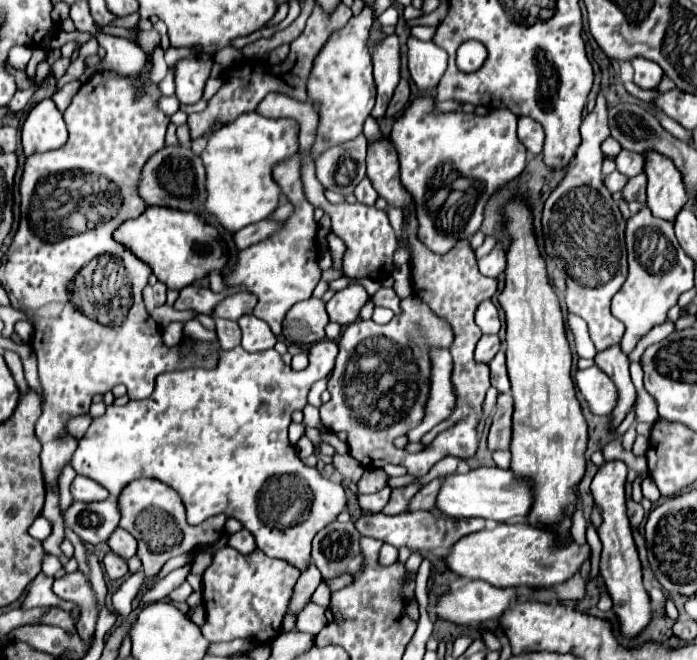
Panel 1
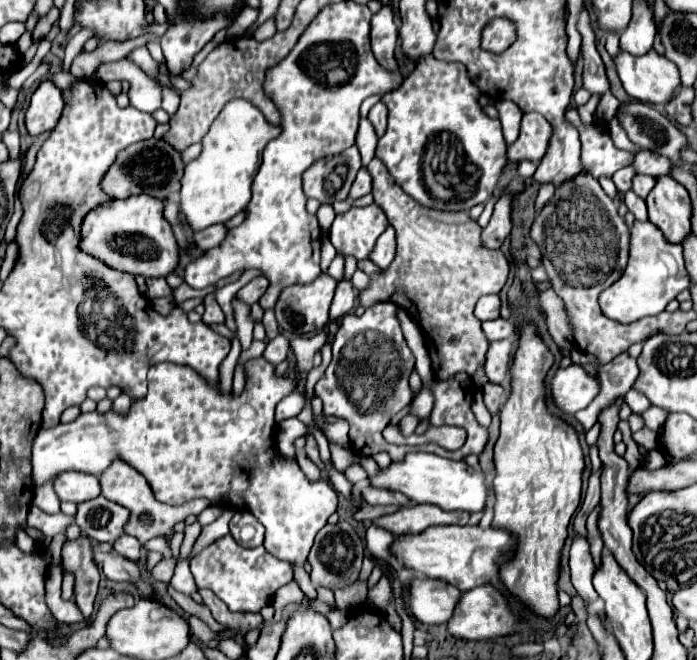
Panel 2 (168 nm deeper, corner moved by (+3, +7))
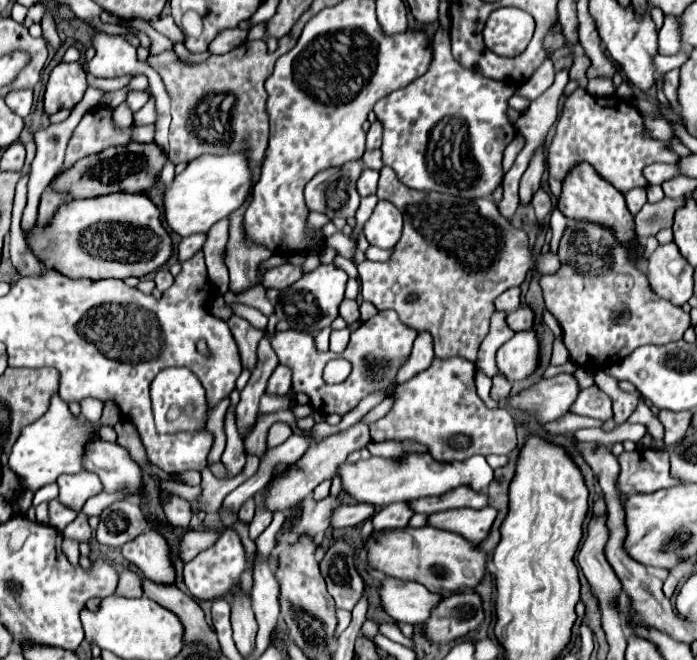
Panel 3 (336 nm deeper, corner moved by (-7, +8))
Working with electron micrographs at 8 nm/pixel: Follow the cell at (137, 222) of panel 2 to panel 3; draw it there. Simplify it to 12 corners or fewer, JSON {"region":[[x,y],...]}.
{"region":[[142,193],[74,199],[26,235],[70,279],[144,277],[172,255]]}

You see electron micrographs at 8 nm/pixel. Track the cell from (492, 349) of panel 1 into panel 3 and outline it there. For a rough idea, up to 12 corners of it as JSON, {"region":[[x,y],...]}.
{"region":[[526,305],[508,313],[512,331],[532,329],[534,311]]}

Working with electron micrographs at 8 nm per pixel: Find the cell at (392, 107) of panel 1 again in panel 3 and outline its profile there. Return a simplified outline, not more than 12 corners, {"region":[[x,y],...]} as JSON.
{"region":[[380,121],[366,133],[366,149],[378,149],[382,143]]}

